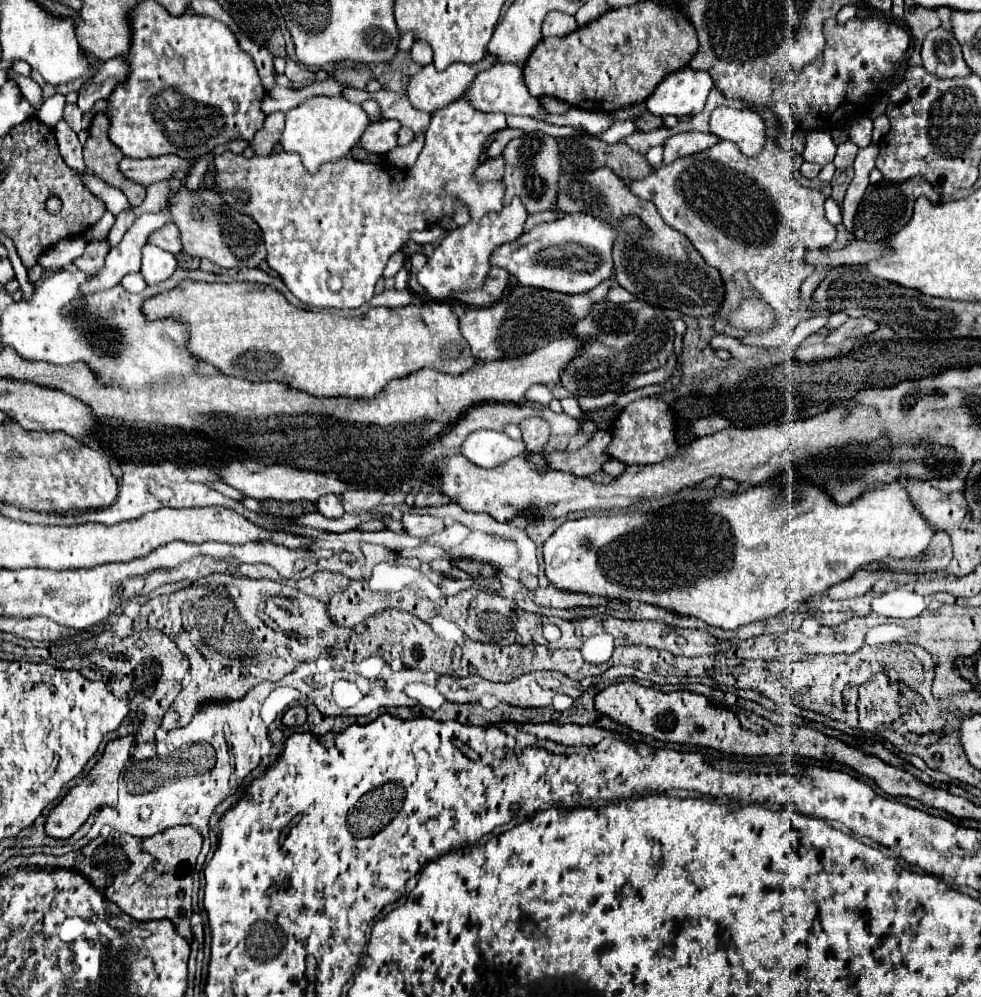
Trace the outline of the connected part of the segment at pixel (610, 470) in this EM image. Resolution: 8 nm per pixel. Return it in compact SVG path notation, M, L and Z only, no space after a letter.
M608 459L608 461L602 465L602 473L610 475L610 477L618 477L624 469L626 469L626 465L620 463L620 461L616 461L616 459Z

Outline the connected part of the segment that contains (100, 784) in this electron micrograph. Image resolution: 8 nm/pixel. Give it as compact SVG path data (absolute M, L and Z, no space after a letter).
M126 735L126 737L120 737L116 741L110 741L106 745L106 751L102 755L102 759L90 769L88 777L76 785L62 801L58 807L52 809L52 813L48 815L46 819L46 833L50 837L56 837L56 839L66 839L70 835L74 835L80 825L88 819L88 815L94 811L94 809L102 809L102 807L116 807L116 793L118 793L118 777L126 765L126 761L130 759L130 749L134 745L136 737L134 735Z

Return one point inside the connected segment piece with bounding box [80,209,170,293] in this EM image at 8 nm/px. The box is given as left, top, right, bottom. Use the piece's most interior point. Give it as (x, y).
(126, 257)

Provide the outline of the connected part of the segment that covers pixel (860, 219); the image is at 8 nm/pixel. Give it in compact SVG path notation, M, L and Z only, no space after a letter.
M914 177L910 181L902 181L902 183L894 183L894 181L880 181L878 185L870 185L860 201L860 207L856 211L854 217L854 239L858 241L884 241L888 237L892 237L894 233L898 233L912 217L912 209L914 209L914 201L924 195L928 197L932 203L940 201L940 195L932 189L932 185L926 179Z

